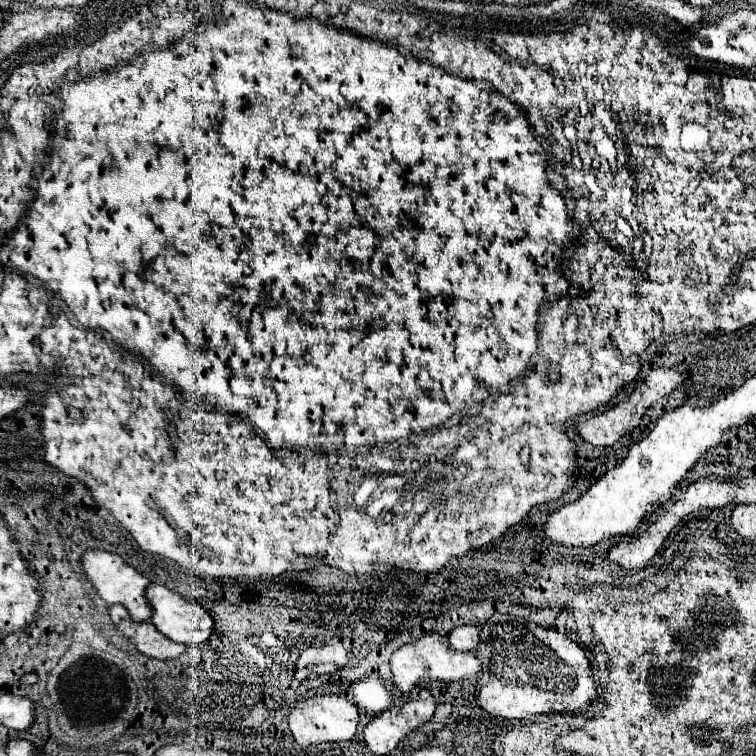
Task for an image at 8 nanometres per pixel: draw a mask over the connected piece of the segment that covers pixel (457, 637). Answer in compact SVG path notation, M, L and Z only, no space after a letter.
M464 629L464 631L450 631L450 643L458 651L472 651L478 647L478 629Z

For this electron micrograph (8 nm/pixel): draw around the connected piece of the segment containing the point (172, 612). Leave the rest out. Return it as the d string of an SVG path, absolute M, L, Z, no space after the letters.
M150 583L150 585L146 587L144 597L146 597L146 601L148 601L150 607L152 607L150 623L152 623L162 635L166 635L168 639L178 641L178 643L186 643L188 647L192 647L192 645L204 643L204 641L210 637L212 627L214 627L214 621L212 621L212 617L210 617L198 603L186 601L186 599L180 597L178 593L166 589L164 585L156 585L156 583Z

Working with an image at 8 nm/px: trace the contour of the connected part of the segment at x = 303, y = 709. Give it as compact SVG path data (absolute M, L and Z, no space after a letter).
M314 695L292 709L288 717L290 731L300 745L314 745L324 741L350 741L356 735L358 725L358 707L338 695Z

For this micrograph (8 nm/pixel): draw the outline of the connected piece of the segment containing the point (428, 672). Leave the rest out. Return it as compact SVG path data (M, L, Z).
M424 635L418 641L412 641L408 645L402 645L396 649L390 657L390 667L392 667L392 677L394 685L398 691L408 693L414 685L420 681L432 679L432 681L458 681L458 679L468 679L476 677L482 671L482 663L472 655L472 653L458 653L450 647L446 635Z

